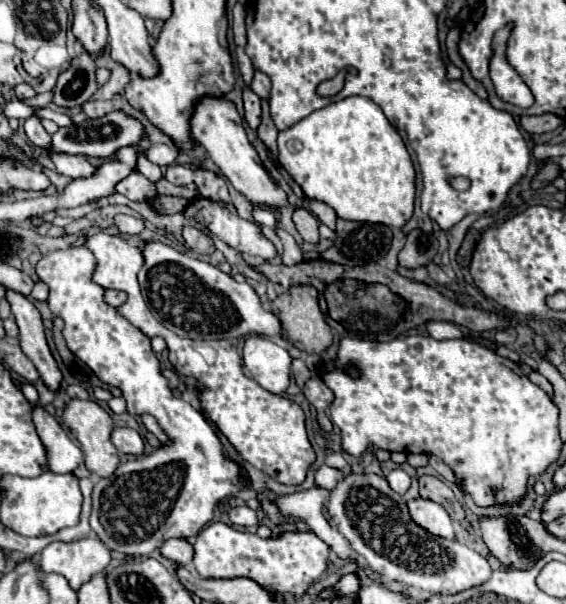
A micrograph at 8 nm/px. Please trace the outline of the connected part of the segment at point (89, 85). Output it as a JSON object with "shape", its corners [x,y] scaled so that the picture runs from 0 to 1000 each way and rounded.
{"shape":[[[147,84],[129,94],[122,114],[115,114],[94,147],[94,167],[108,177],[143,177],[171,151],[171,101],[168,91]]]}

